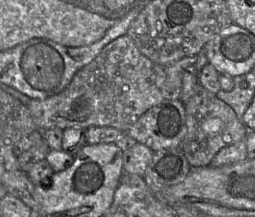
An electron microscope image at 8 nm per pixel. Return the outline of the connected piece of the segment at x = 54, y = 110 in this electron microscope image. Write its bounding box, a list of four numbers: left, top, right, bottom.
[26,34,197,133]

